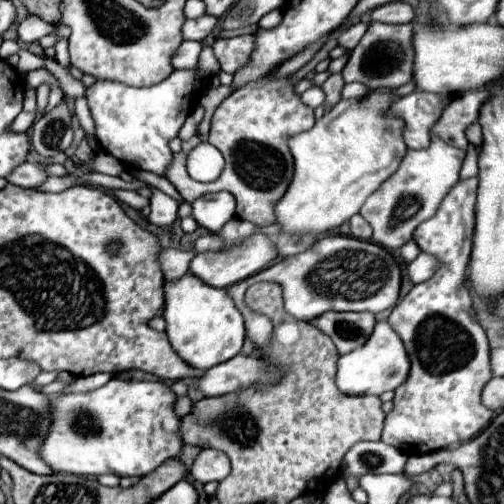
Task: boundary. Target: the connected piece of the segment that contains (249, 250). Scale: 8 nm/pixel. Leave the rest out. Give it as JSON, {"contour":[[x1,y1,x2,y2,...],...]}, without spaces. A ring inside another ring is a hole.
{"contour":[[255,234,255,236,247,238,243,244,231,248,231,250,197,254,191,260,189,272,193,276,201,278,207,286,213,286,213,288,229,288,229,286,237,284,239,280,245,280,245,278,253,276,255,272,263,270,271,260,275,260,275,246,273,246,273,242,265,234]]}

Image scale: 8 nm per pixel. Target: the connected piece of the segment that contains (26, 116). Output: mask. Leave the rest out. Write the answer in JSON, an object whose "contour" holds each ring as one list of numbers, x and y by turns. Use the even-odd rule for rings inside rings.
{"contour":[[21,112,15,120,13,120,13,124,11,124,11,130,13,132,27,132,31,126,33,126,33,120,35,120,35,112]]}

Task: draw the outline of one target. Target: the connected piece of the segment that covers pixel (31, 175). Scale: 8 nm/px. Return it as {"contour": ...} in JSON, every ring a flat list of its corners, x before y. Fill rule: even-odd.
{"contour":[[23,162,7,176,7,180,23,188,35,188,47,180,47,166,49,164,45,162,37,162,37,164]]}

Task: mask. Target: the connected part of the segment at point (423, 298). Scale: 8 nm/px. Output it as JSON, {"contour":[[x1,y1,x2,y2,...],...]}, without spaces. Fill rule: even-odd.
{"contour":[[477,178,459,180,457,186,449,192,445,202,441,202,437,214,417,226,413,240,419,244,423,252,429,252,441,260,441,270,433,274,433,278,415,284,413,290,391,310,389,324,403,340,411,370,407,380,395,390,393,410,387,414,385,428,383,428,383,442,395,446,407,456,429,454,437,450,445,450,449,446,467,442,475,438,493,418,493,412,481,404,481,390,485,382,491,378,489,370,489,344,483,328,479,326,473,310,471,292,465,284,465,268,471,254,471,240,475,230,475,200,477,200]]}

